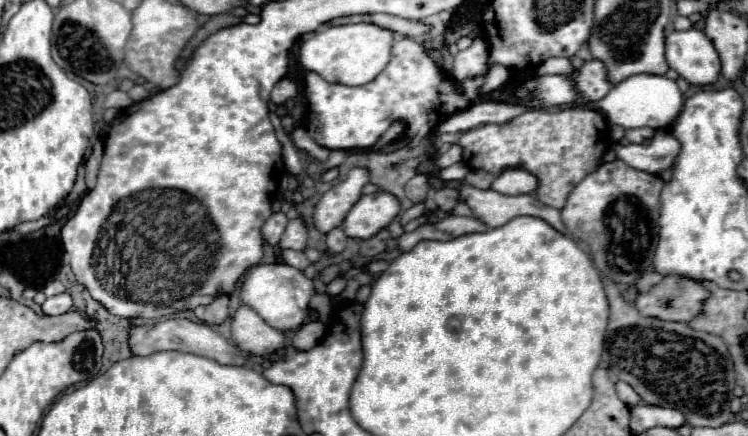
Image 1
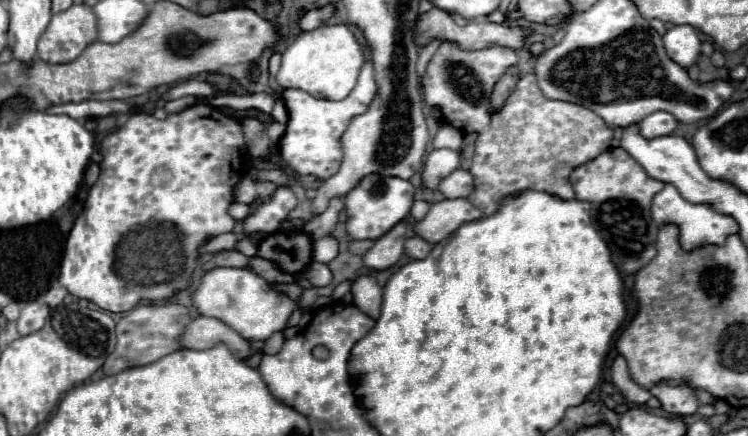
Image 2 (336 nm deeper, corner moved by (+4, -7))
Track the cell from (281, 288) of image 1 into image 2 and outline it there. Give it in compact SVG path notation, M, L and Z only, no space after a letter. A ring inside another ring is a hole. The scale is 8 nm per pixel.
M219 267L203 275L197 293L193 295L193 305L205 317L217 317L235 329L245 339L269 339L273 333L283 331L295 309L295 301L285 293L277 293L271 283L251 269L229 269Z

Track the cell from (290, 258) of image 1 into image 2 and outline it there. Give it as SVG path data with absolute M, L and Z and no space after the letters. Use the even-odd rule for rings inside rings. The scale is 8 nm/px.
M311 261L305 271L295 275L295 279L307 279L315 287L325 287L325 285L331 283L331 271L329 271L329 267L325 263Z

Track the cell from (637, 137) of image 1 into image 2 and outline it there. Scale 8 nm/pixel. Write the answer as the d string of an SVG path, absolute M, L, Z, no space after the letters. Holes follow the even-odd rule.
M657 111L647 115L641 123L639 123L639 131L643 137L647 139L655 139L655 137L663 137L663 135L671 135L677 127L677 119L671 113L665 111Z

